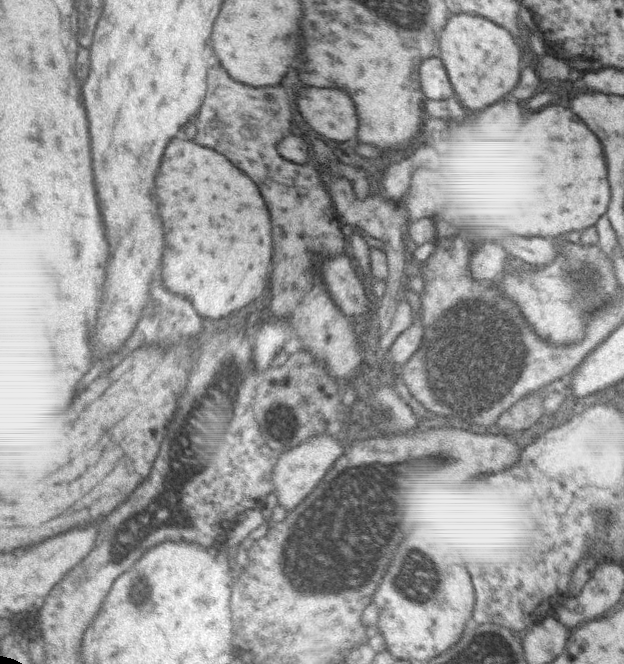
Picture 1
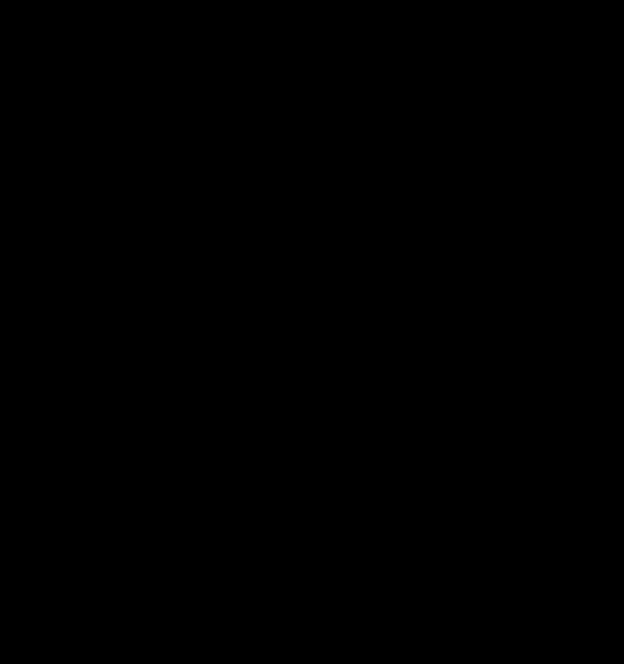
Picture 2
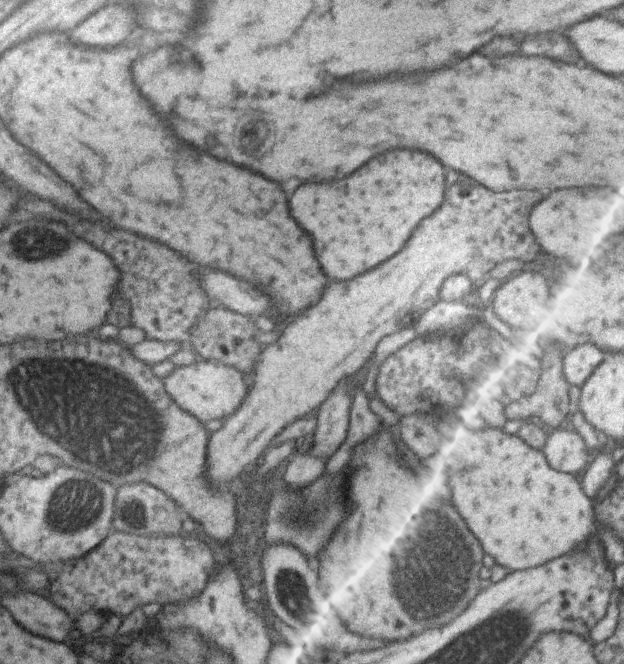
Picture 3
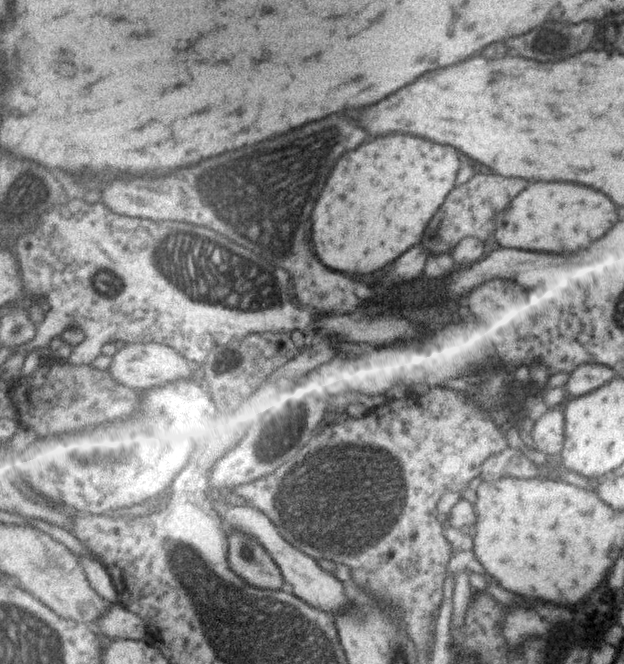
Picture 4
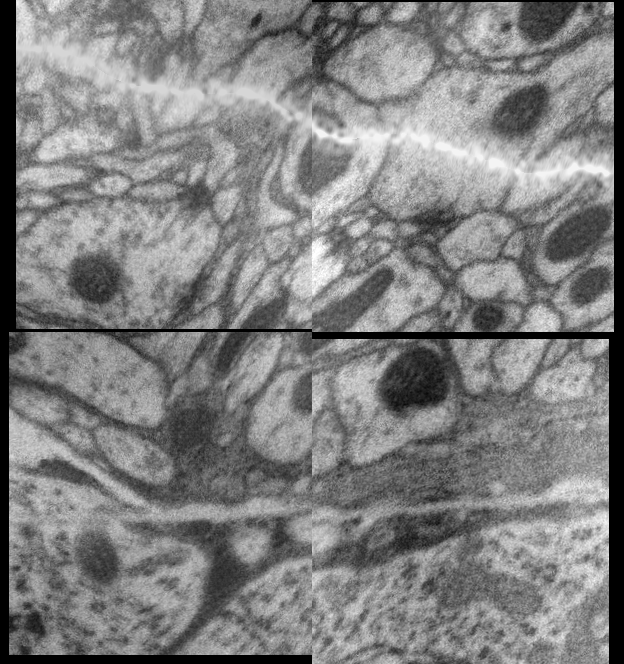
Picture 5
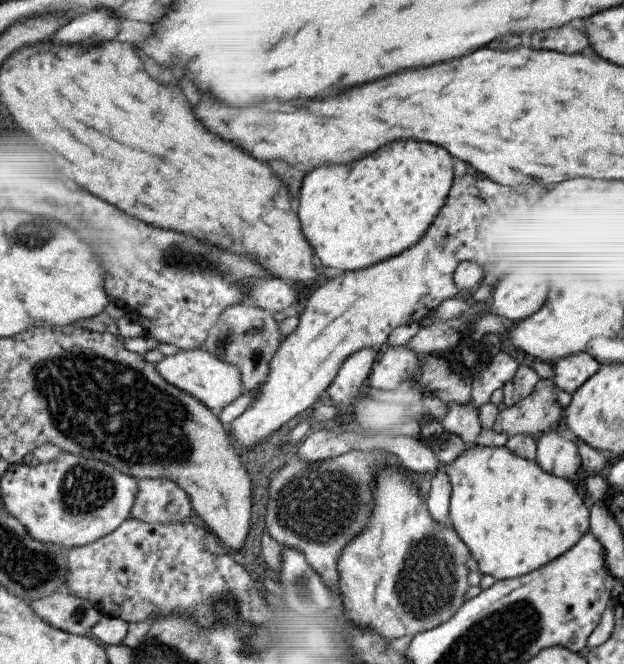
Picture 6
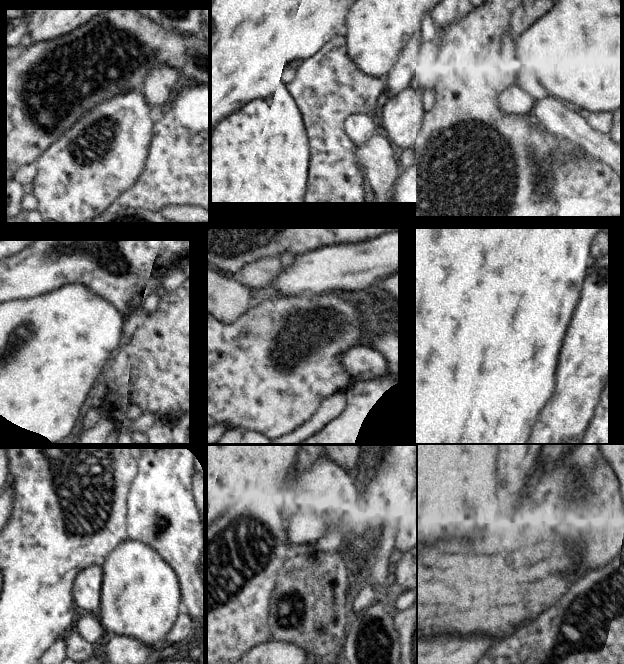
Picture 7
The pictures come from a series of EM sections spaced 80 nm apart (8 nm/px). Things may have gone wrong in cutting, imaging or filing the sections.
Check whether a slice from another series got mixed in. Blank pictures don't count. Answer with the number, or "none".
5

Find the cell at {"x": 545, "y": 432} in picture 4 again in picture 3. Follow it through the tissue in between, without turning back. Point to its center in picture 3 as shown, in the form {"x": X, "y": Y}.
{"x": 566, "y": 451}

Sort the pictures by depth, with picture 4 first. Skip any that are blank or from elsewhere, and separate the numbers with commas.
4, 7, 1, 6, 3

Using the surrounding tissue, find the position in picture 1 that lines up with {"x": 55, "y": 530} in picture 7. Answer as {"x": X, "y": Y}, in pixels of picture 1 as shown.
{"x": 381, "y": 39}

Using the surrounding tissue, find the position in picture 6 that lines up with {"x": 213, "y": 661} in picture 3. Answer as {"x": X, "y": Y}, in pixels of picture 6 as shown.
{"x": 219, "y": 653}

